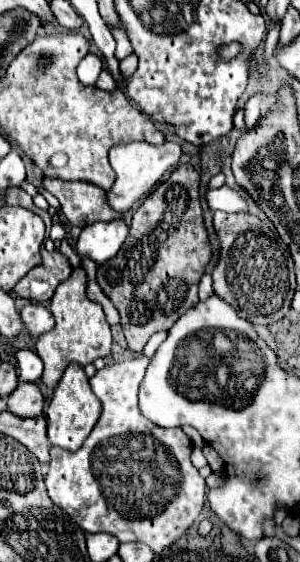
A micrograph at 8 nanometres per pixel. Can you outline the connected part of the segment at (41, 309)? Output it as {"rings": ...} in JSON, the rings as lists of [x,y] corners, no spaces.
{"rings":[[[26,304],[20,310],[20,316],[22,316],[22,322],[24,322],[26,330],[32,336],[40,336],[40,334],[54,328],[54,316],[42,304]]]}

